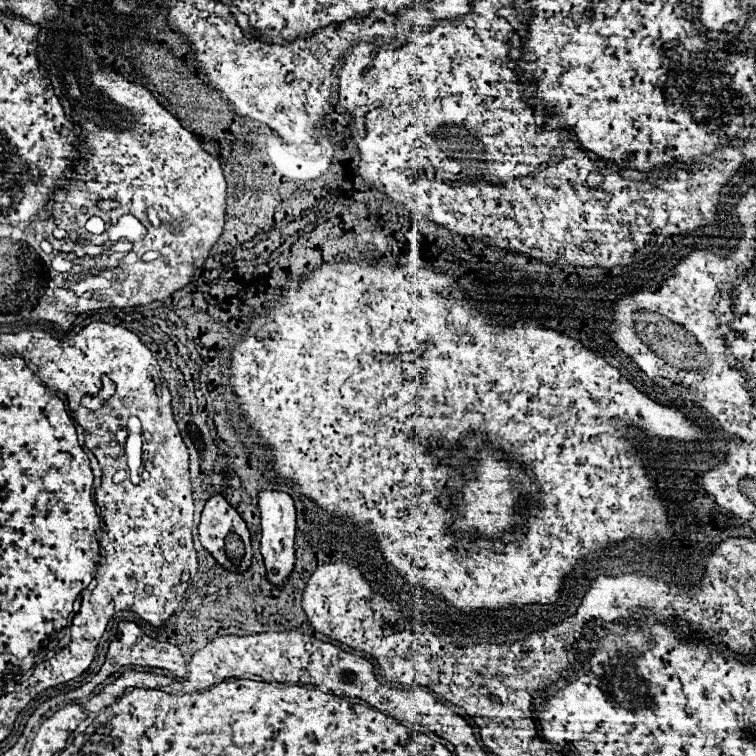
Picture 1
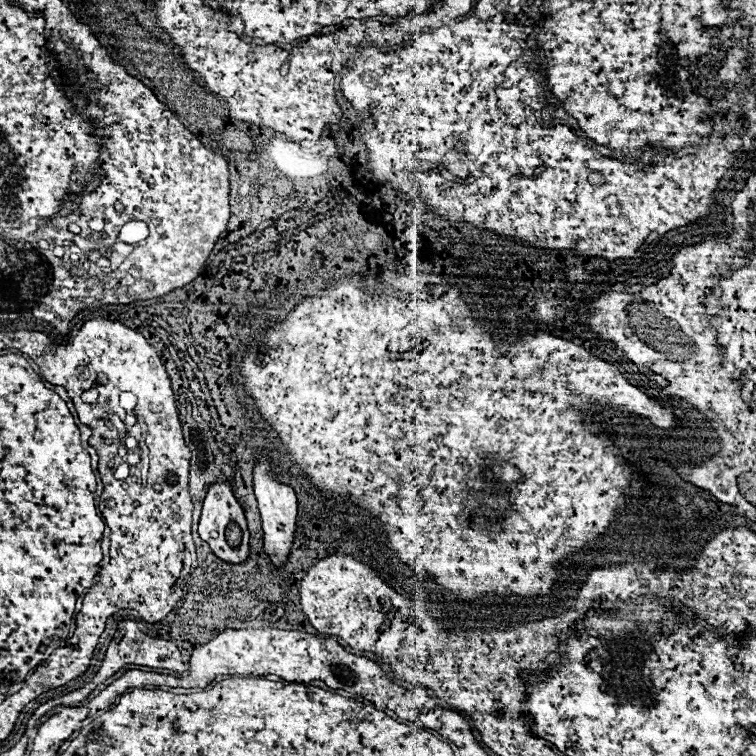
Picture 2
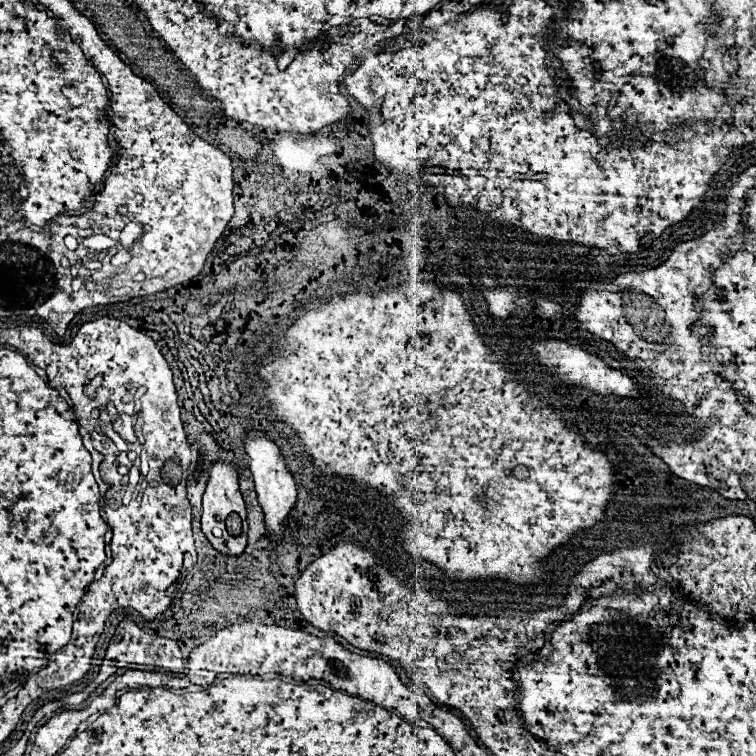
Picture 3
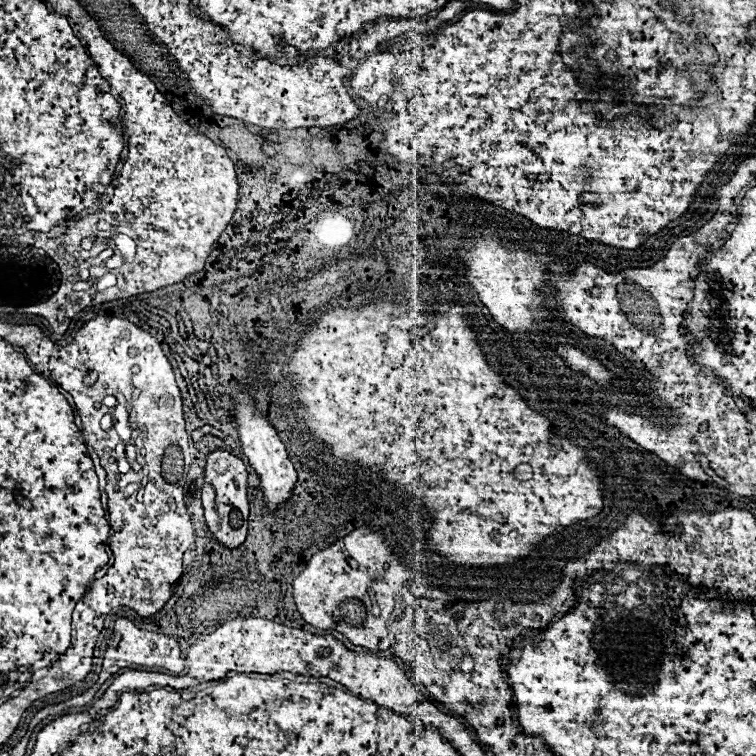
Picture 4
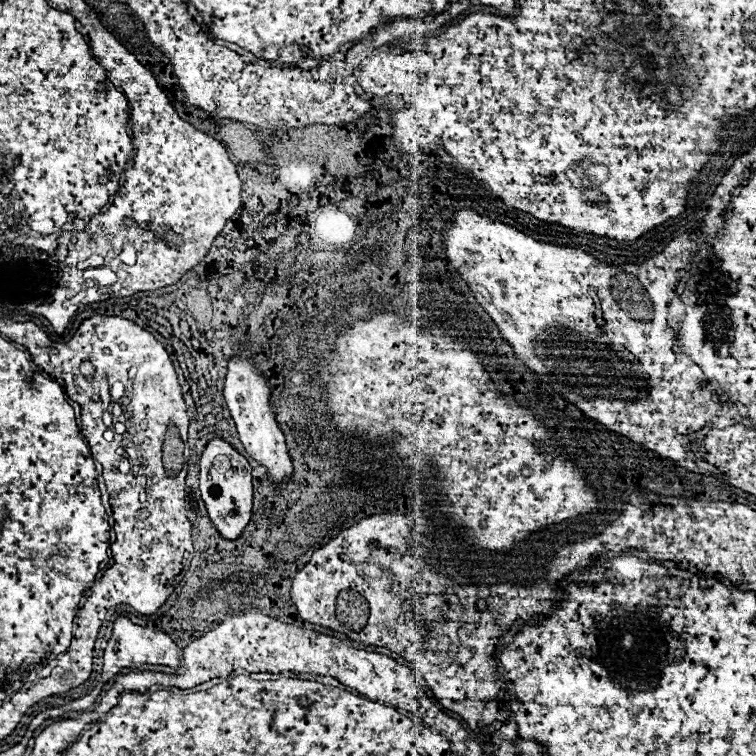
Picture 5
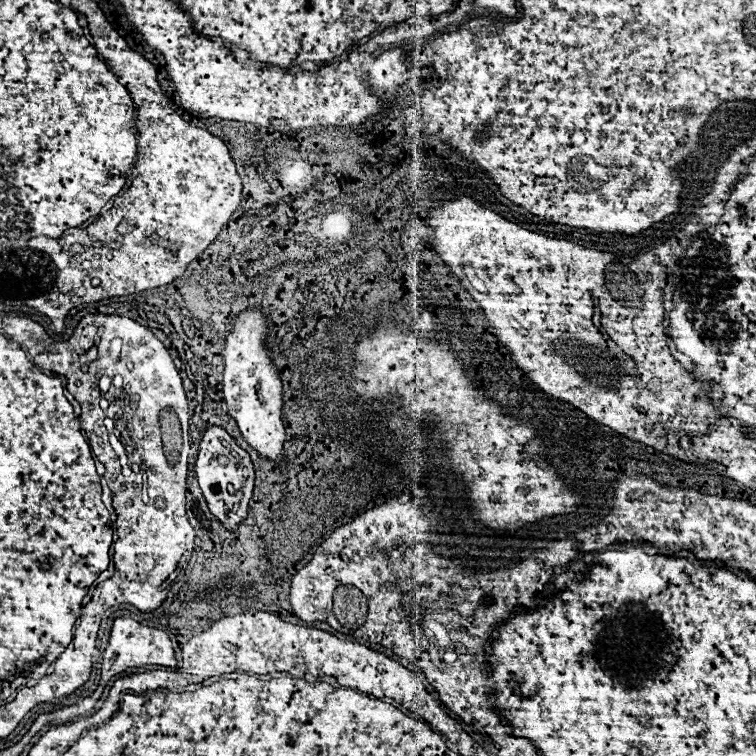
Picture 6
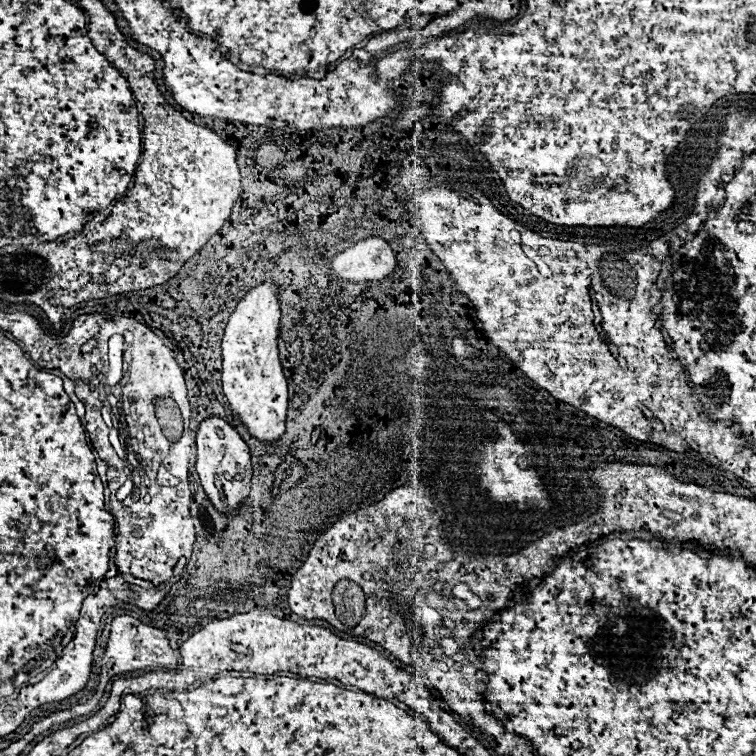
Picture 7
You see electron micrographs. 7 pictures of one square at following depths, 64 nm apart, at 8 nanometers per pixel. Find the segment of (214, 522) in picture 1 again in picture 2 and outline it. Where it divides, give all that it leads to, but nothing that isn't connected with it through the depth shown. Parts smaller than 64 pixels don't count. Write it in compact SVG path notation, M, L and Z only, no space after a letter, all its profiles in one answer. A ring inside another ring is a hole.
M224 478L224 480L220 480L220 482L214 482L214 484L210 486L208 494L204 496L198 532L200 532L200 538L202 538L204 542L208 542L208 546L212 548L212 552L214 552L218 558L222 558L222 560L226 560L226 562L230 562L230 564L238 564L238 562L244 562L244 560L248 558L248 528L246 528L244 510L242 510L242 506L240 506L240 502L236 500L236 496L234 496L234 492L232 492L232 482L230 482L228 478ZM232 520L238 522L240 528L242 528L242 532L244 532L244 538L242 538L240 546L236 546L236 548L228 546L226 536L224 536L224 530L226 530L226 526L228 526Z

